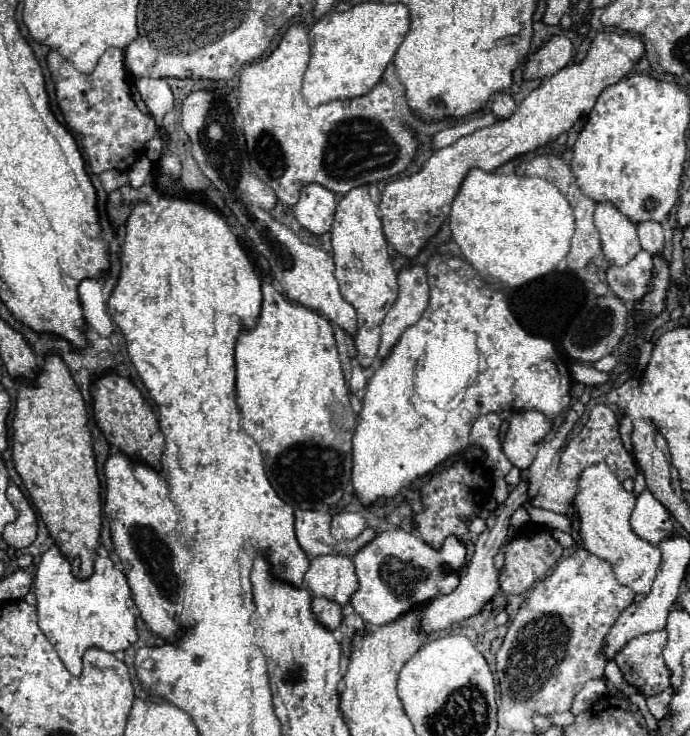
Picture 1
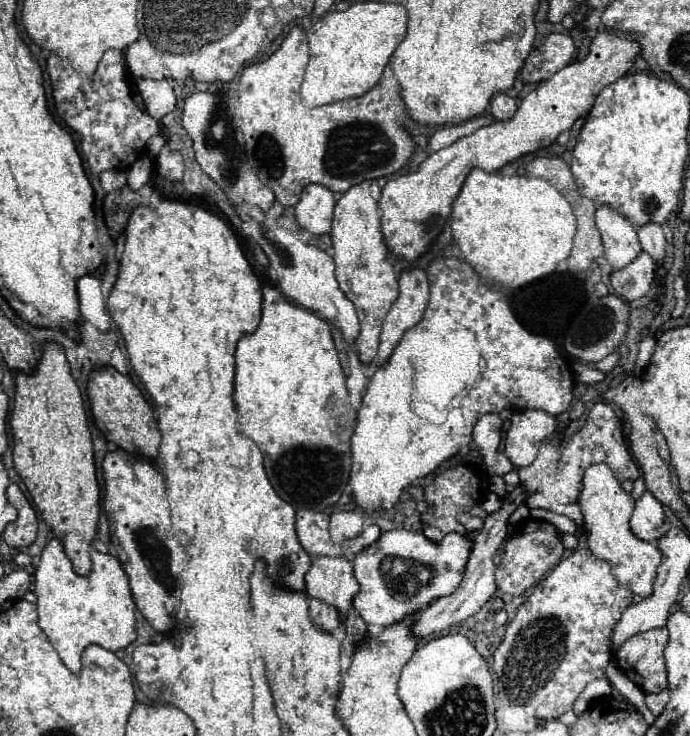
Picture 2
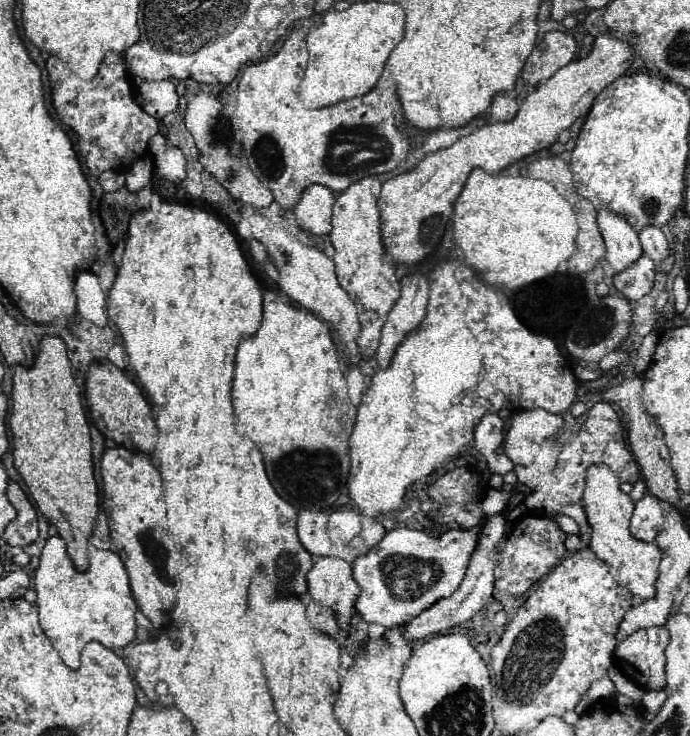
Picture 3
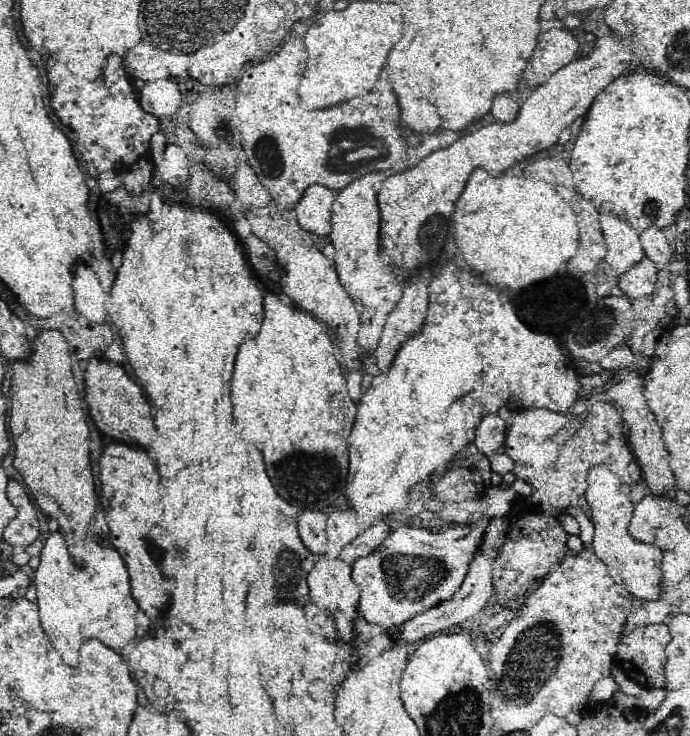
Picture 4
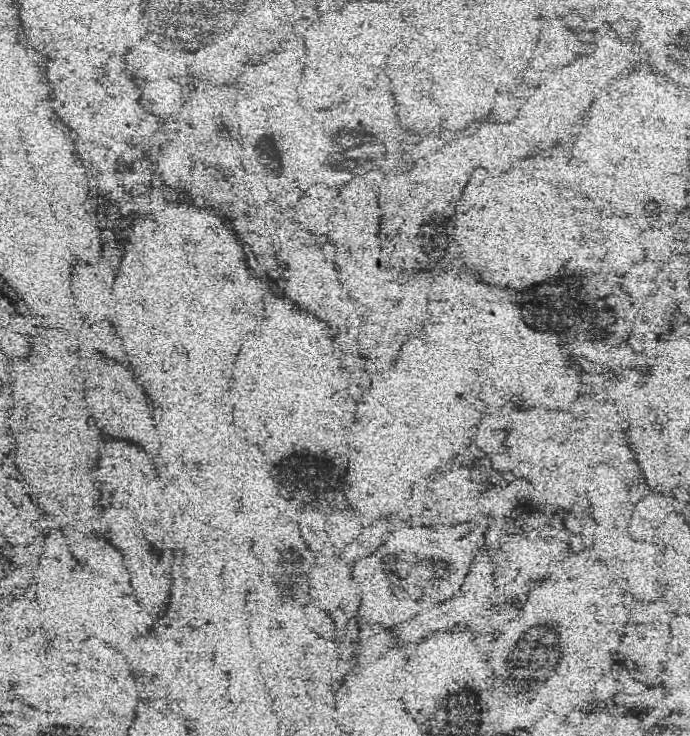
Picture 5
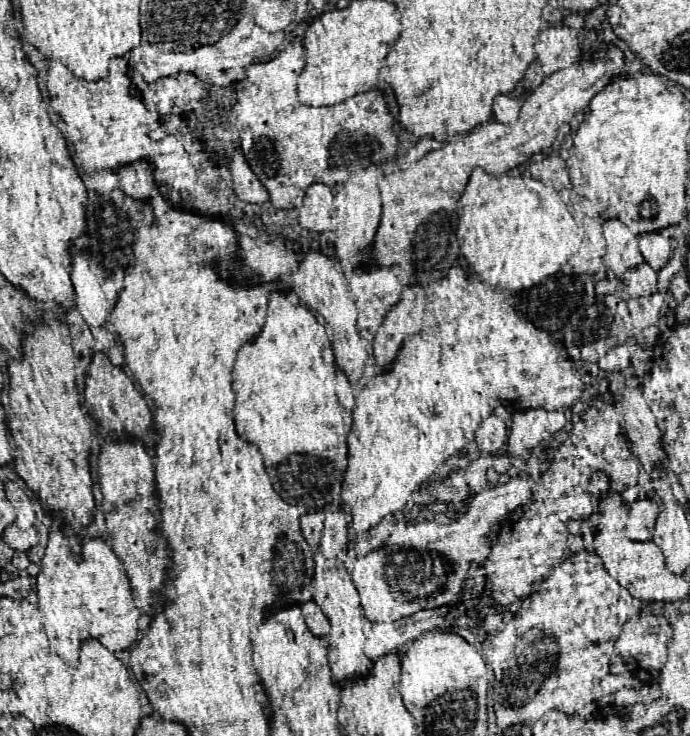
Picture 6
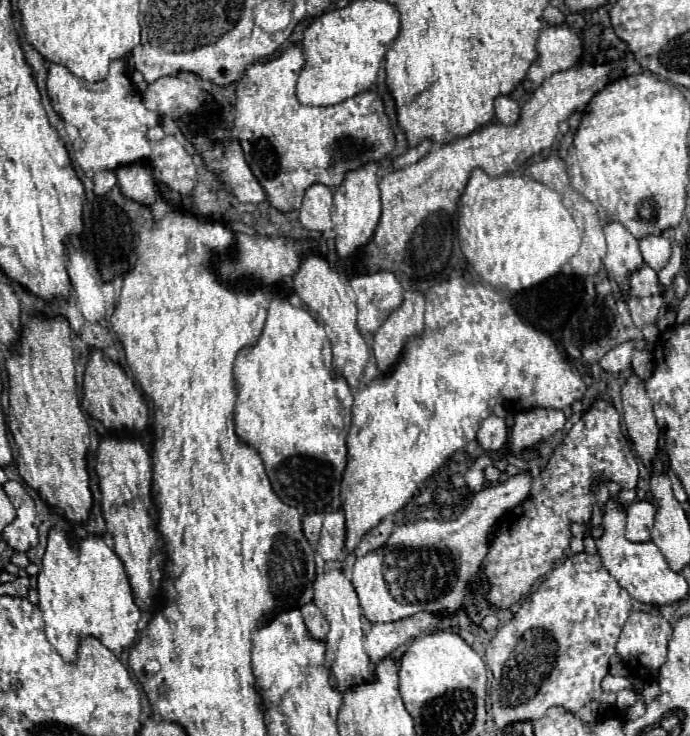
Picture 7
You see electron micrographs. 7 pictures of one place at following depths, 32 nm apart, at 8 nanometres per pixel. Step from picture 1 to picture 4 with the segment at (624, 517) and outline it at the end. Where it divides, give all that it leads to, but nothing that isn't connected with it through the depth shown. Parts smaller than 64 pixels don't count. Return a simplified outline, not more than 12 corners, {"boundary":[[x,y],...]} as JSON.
{"boundary":[[588,470],[592,550],[640,600],[660,592],[662,550],[630,536],[634,502]]}

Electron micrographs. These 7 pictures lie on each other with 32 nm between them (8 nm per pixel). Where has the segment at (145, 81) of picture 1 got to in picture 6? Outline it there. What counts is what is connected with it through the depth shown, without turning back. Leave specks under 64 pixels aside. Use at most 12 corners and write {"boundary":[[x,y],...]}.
{"boundary":[[160,78],[146,86],[142,102],[158,116],[182,114],[184,82]]}

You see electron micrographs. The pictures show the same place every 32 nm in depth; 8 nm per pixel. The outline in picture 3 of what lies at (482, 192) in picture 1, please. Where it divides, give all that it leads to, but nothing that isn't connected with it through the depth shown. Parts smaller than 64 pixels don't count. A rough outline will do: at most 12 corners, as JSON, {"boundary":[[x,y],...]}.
{"boundary":[[470,172],[464,262],[510,290],[574,254],[572,204],[532,176]]}

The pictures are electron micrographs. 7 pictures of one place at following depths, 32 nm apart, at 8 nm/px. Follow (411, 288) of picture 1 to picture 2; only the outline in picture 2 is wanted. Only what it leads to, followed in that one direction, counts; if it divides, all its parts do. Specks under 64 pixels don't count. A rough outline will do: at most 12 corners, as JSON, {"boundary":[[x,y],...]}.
{"boundary":[[422,268],[404,270],[382,322],[378,360],[420,322],[430,296]]}

